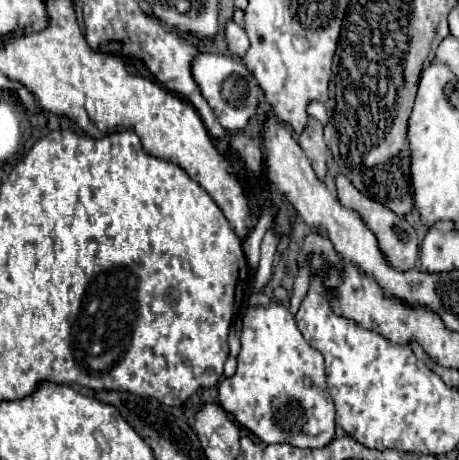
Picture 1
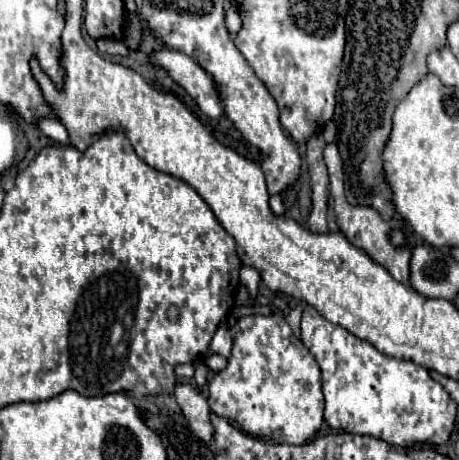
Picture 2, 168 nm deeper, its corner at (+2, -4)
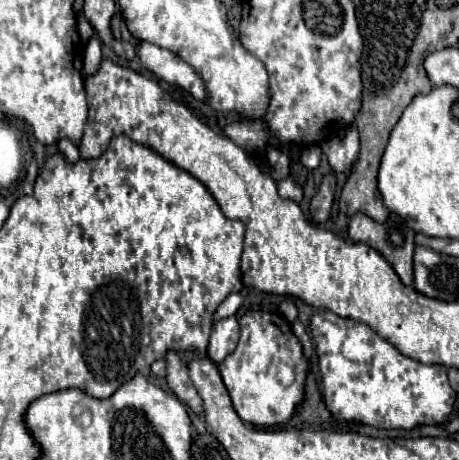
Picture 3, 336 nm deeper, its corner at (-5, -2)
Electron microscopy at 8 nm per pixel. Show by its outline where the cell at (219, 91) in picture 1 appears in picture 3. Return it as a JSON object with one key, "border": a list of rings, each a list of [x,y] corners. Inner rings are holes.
{"border":[[[140,42],[138,44],[138,58],[140,58],[140,64],[146,70],[150,70],[154,76],[158,76],[160,80],[184,88],[186,92],[190,92],[198,100],[206,100],[208,92],[206,92],[204,82],[194,72],[194,68],[190,68],[174,52],[158,48],[150,42]]]}

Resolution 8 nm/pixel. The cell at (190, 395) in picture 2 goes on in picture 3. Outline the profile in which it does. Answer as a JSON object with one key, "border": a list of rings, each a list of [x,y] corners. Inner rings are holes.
{"border":[[[168,350],[168,354],[164,356],[164,360],[166,360],[166,382],[168,382],[168,386],[198,416],[202,416],[202,400],[200,400],[198,392],[194,390],[194,386],[190,382],[190,376],[188,376],[188,368],[182,364],[180,356],[174,350]]]}

